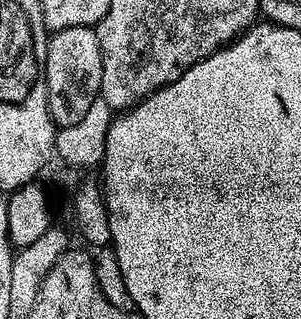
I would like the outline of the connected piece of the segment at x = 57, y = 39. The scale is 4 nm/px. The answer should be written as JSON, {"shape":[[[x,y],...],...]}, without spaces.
{"shape":[[[71,26],[67,30],[59,30],[49,36],[47,58],[45,59],[45,81],[47,82],[47,106],[51,110],[51,118],[58,129],[75,126],[87,114],[91,104],[100,97],[103,82],[103,54],[99,54],[99,38],[93,26]]]}

